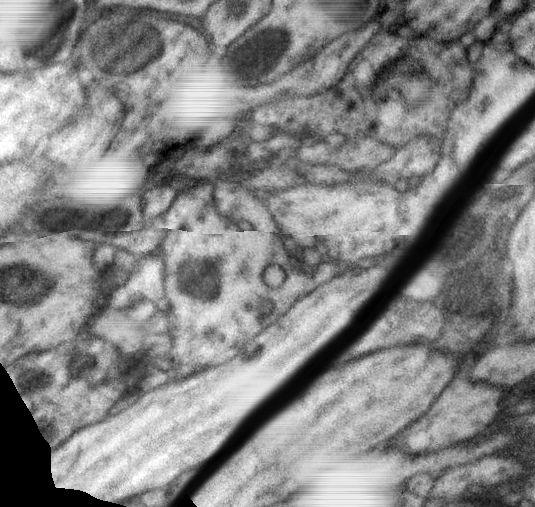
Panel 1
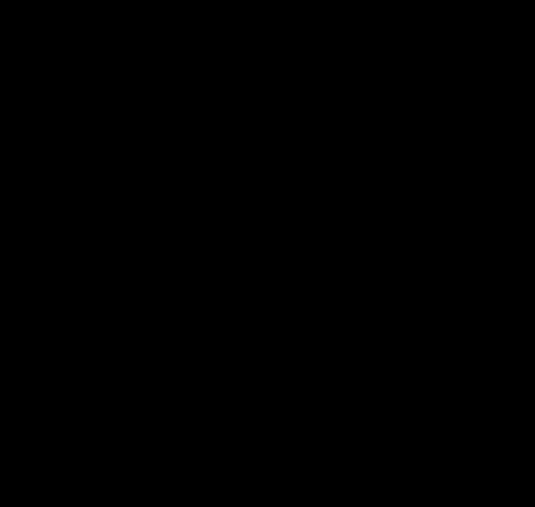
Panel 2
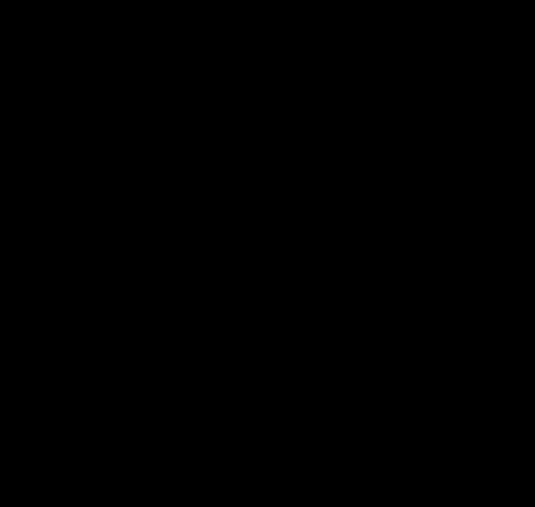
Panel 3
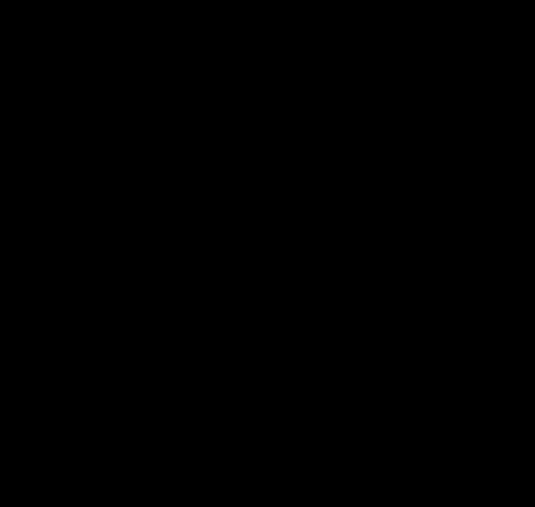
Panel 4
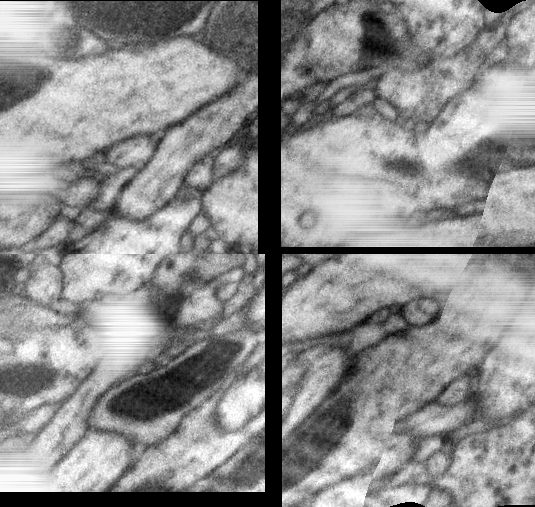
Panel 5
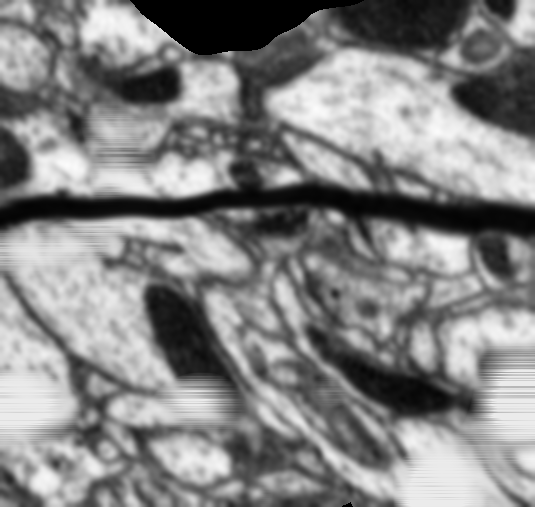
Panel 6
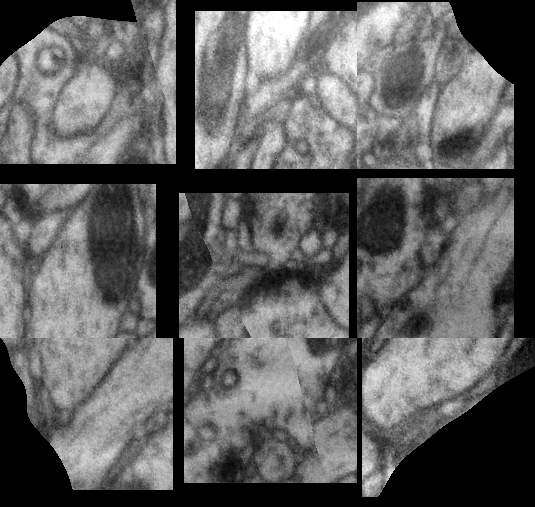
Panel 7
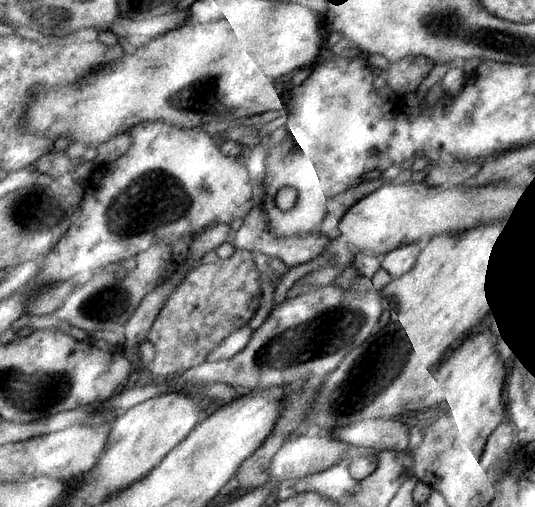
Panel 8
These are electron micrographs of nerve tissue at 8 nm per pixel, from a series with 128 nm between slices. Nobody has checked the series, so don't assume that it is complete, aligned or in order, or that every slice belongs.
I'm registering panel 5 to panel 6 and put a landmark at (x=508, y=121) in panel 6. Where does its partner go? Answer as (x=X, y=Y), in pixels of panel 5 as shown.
(x=23, y=95)

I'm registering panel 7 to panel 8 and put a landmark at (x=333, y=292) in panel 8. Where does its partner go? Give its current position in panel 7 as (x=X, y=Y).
(x=205, y=308)

